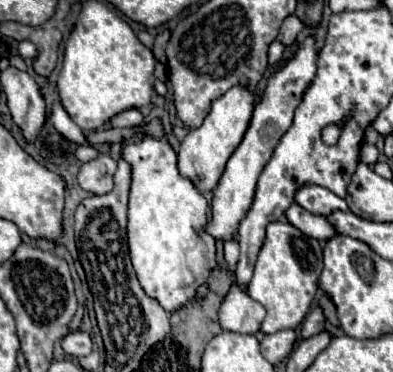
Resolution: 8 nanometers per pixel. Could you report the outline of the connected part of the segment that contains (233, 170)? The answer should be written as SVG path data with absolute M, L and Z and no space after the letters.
M314 36L304 38L304 42L300 42L296 46L296 52L284 62L284 66L268 78L266 90L264 90L260 102L254 106L250 126L248 126L240 146L230 156L226 170L216 186L216 192L212 198L212 220L206 226L206 232L210 232L214 238L218 238L218 240L236 238L238 224L252 204L256 180L258 180L262 168L268 164L280 138L290 128L290 124L294 120L294 112L304 98L304 92L308 90L308 86L312 84L312 80L316 76L318 66L316 66L316 46L314 44L316 44Z

